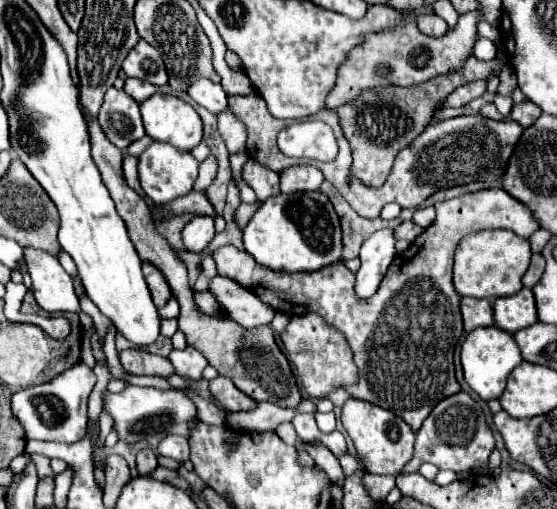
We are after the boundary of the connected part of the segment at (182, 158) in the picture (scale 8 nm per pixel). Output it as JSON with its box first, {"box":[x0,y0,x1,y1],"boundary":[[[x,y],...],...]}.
{"box":[138,142,198,204],"boundary":[[[152,142],[152,146],[138,158],[138,176],[146,196],[156,204],[166,204],[192,190],[198,176],[198,162],[190,152],[180,152],[164,142]]]}

